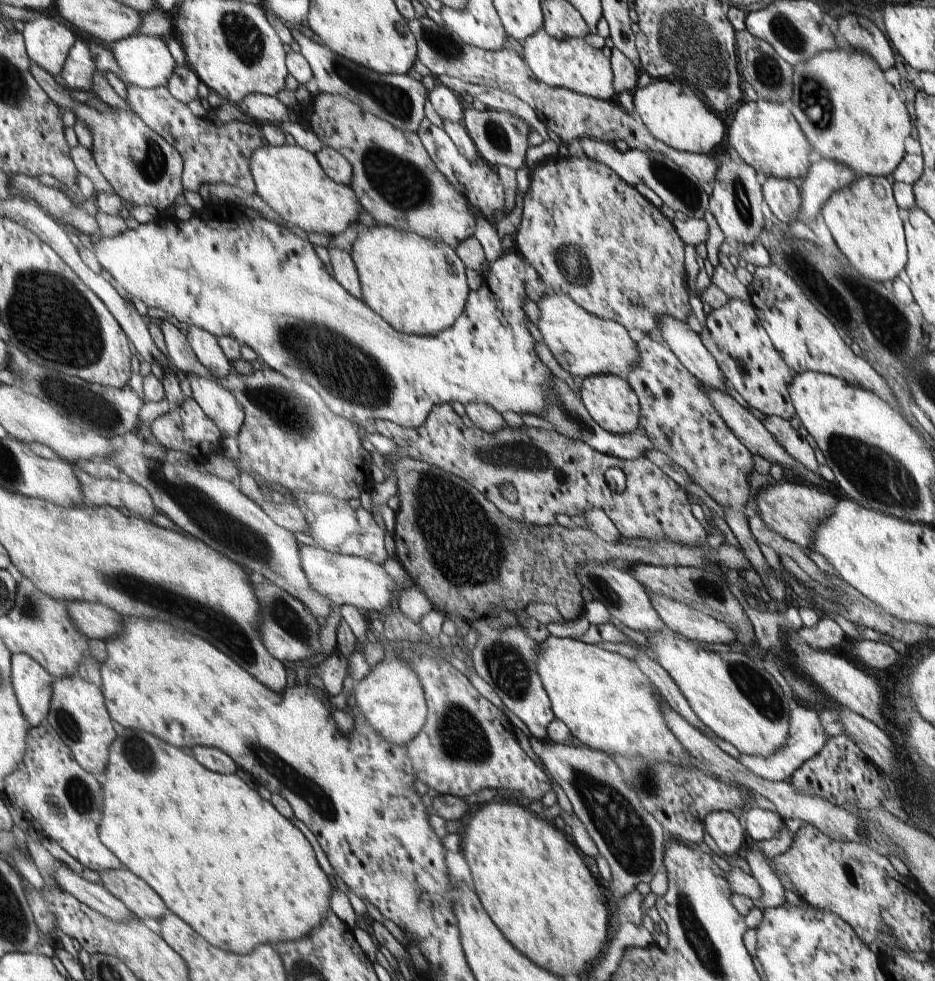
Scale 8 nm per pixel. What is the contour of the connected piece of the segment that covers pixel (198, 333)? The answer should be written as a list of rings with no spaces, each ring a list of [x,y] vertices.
[[[187,326],[185,336],[189,340],[191,350],[199,358],[199,362],[207,370],[211,370],[213,376],[225,378],[229,372],[233,372],[231,370],[231,362],[223,356],[223,352],[221,352],[221,348],[217,344],[217,338],[213,334],[209,334],[207,330],[197,328],[197,326]]]

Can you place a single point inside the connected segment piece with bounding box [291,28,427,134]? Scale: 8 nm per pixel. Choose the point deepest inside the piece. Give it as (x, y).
(398, 99)

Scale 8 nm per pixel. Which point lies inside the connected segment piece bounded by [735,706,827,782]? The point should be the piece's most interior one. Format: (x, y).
(806, 737)

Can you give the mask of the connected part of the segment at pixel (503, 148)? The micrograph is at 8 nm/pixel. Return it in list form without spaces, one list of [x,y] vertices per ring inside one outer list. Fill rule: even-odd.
[[[467,108],[463,110],[463,120],[461,124],[467,130],[467,136],[471,138],[471,142],[475,144],[479,158],[489,166],[489,168],[497,168],[497,166],[507,166],[511,170],[519,170],[519,168],[527,168],[525,164],[525,150],[527,146],[527,132],[529,126],[515,114],[509,112],[497,112],[497,110],[473,110]]]

